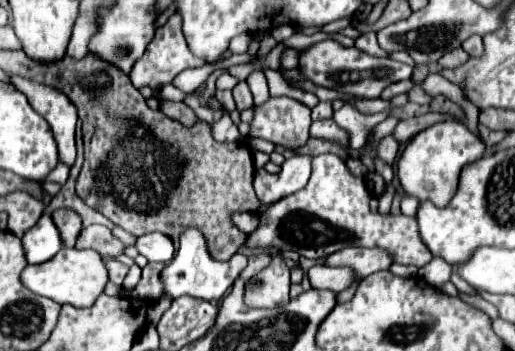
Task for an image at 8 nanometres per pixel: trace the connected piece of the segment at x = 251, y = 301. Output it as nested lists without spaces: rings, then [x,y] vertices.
[[[272,254],[272,262],[254,278],[246,282],[246,304],[274,308],[286,304],[290,290],[290,268],[282,254]]]

